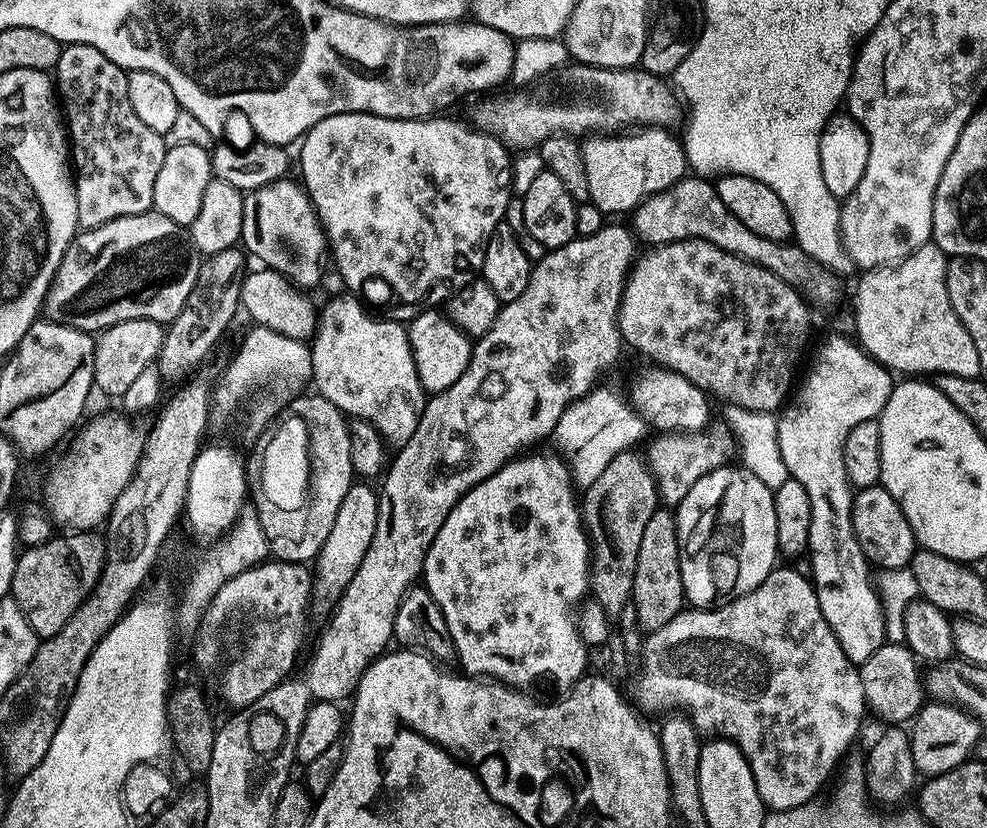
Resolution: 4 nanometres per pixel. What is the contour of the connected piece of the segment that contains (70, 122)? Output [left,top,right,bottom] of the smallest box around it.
[54,44,164,230]

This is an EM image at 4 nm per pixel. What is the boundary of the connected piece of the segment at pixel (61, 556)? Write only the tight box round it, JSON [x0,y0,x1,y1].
[10,530,105,638]

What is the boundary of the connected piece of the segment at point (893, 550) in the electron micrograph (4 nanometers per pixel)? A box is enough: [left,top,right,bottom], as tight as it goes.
[852,486,918,570]

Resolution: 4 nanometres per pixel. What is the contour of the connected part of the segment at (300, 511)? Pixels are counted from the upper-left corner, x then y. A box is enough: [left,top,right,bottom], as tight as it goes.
[255,394,354,562]

